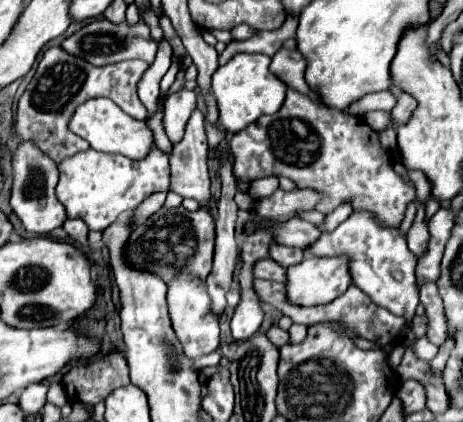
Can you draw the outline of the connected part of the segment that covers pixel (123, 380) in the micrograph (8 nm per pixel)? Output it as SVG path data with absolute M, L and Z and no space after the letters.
M111 352L105 358L93 360L89 364L81 364L81 366L73 366L69 374L65 374L63 378L63 388L69 396L75 396L79 402L87 402L87 404L97 404L101 400L105 400L115 388L127 386L129 384L129 372L127 372L127 360L123 358L121 352Z

